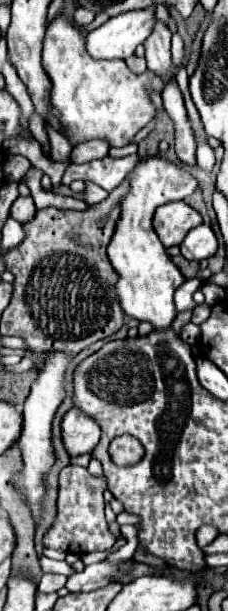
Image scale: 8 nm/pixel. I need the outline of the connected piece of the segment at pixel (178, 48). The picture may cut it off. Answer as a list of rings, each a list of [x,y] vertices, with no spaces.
[[[174,19],[170,23],[170,31],[172,31],[172,59],[174,59],[174,65],[178,67],[182,63],[182,57],[184,57],[184,43],[180,39],[180,35],[176,33],[176,25],[174,25]]]

